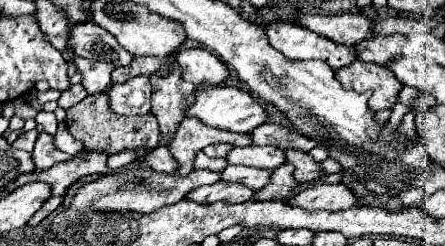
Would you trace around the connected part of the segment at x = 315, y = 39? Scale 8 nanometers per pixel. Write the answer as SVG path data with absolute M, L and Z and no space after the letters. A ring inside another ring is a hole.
M285 19L263 25L261 29L265 31L269 43L289 59L321 59L327 61L331 69L345 67L355 59L353 47L333 43L331 39Z

